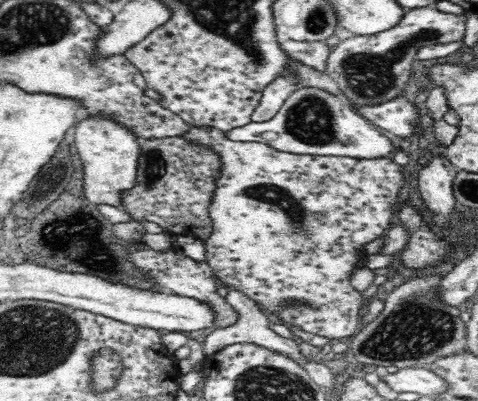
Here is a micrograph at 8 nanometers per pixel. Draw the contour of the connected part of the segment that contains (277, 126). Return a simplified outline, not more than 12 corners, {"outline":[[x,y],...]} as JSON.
{"outline":[[294,90],[272,119],[225,134],[293,154],[395,151],[344,97]]}

